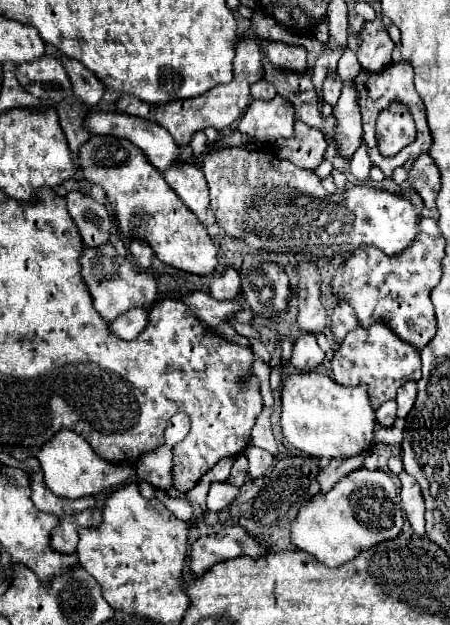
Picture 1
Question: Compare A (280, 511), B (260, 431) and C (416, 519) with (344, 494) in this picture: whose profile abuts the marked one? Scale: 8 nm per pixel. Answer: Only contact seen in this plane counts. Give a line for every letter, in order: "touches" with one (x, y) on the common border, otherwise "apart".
A: touches (292, 523)
B: apart
C: touches (401, 502)

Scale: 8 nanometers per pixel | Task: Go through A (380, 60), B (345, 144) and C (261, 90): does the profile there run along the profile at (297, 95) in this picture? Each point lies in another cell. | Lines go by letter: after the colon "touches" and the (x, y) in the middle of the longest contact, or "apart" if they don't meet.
A: apart
B: touches (336, 126)
C: touches (270, 82)

